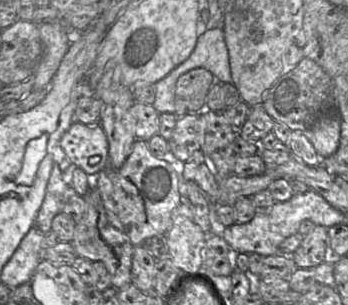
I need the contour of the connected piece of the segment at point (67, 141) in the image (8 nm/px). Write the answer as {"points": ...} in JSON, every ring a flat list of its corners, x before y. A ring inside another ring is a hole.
{"points":[[73,121,60,139,60,147,78,168,94,178,108,165,109,144,101,125,89,126],[98,155,100,161,90,165,89,157]]}

